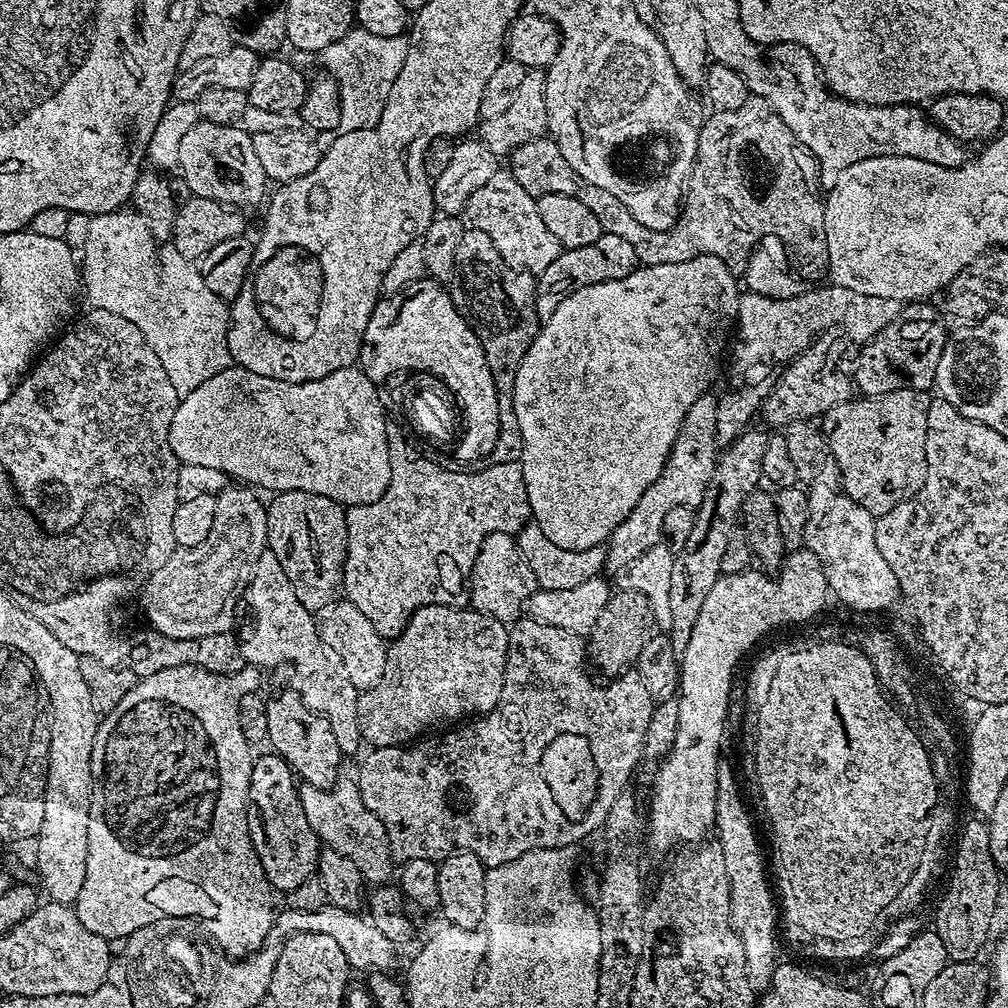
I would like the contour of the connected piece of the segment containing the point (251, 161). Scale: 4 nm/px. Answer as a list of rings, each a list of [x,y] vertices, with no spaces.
[[[200,120],[183,137],[177,162],[178,173],[193,196],[231,204],[241,210],[248,210],[251,204],[265,203],[270,188],[269,178],[258,162],[251,135],[239,126],[218,126],[214,122]]]

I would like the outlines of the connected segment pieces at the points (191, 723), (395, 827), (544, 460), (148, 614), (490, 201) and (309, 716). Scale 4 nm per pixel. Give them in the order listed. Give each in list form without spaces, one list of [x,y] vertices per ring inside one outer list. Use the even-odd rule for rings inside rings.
[[[174,666],[174,670],[162,670],[158,674],[137,679],[134,690],[130,690],[130,694],[126,694],[126,698],[122,698],[122,702],[118,702],[118,706],[114,706],[114,710],[107,712],[99,721],[92,747],[92,801],[86,850],[86,879],[82,881],[82,890],[74,907],[78,922],[82,922],[86,930],[94,930],[94,934],[109,942],[134,934],[139,927],[146,926],[157,918],[158,913],[161,917],[204,916],[205,922],[212,924],[206,928],[207,935],[220,936],[220,940],[224,940],[224,945],[232,948],[232,952],[241,952],[244,956],[257,952],[270,934],[277,914],[277,909],[272,908],[274,889],[262,870],[262,862],[258,862],[258,854],[254,850],[248,829],[248,795],[254,748],[249,744],[246,734],[242,734],[242,726],[238,726],[240,700],[237,689],[228,688],[228,684],[227,679],[198,666]]]
[[[531,618],[517,619],[508,630],[508,653],[506,654],[506,674],[502,682],[502,698],[498,706],[494,706],[494,710],[469,719],[456,726],[461,726],[461,728],[453,727],[448,730],[453,730],[453,732],[448,732],[445,736],[436,736],[433,740],[420,738],[403,746],[395,744],[385,748],[372,748],[369,756],[361,762],[358,783],[362,802],[366,802],[366,810],[373,812],[378,822],[382,822],[393,857],[400,862],[414,858],[426,858],[439,862],[447,856],[453,856],[456,852],[469,852],[482,861],[485,869],[490,869],[502,866],[506,862],[514,862],[522,858],[522,854],[534,850],[570,848],[579,845],[579,840],[586,839],[591,832],[599,833],[607,822],[611,806],[629,787],[628,779],[631,778],[640,755],[645,755],[647,727],[650,726],[654,697],[643,677],[636,670],[621,672],[619,676],[611,677],[607,681],[608,685],[599,684],[595,678],[597,679],[590,671],[585,637],[570,630],[562,630],[562,626],[546,626],[546,622],[538,622]],[[550,766],[552,766],[552,784],[546,778],[546,772],[550,772]]]
[[[695,256],[686,262],[673,264],[649,264],[637,266],[626,278],[603,280],[586,286],[577,292],[571,292],[554,314],[543,321],[540,333],[534,338],[518,374],[514,378],[514,414],[518,418],[518,430],[522,430],[522,458],[519,466],[522,478],[526,478],[526,494],[530,498],[531,519],[562,550],[590,550],[590,546],[604,544],[613,530],[638,506],[642,494],[662,474],[668,461],[670,450],[678,438],[678,430],[686,418],[686,410],[694,406],[698,397],[705,395],[716,380],[716,371],[720,368],[720,355],[724,352],[724,343],[729,343],[730,333],[736,324],[736,312],[740,308],[741,289],[736,289],[737,277],[732,269],[713,256]]]
[[[227,486],[215,493],[214,518],[217,522],[232,520],[232,536],[213,534],[193,548],[177,547],[158,570],[148,575],[138,593],[147,627],[175,640],[201,640],[233,631],[236,600],[232,595],[247,589],[253,563],[268,543],[268,510],[265,501],[255,494],[248,486]]]
[[[498,170],[486,186],[478,186],[478,190],[470,194],[463,215],[471,227],[490,234],[490,242],[494,242],[498,254],[502,254],[509,266],[521,272],[538,274],[546,270],[546,266],[550,266],[550,262],[554,262],[562,251],[560,240],[554,238],[554,234],[550,234],[542,223],[536,197],[526,194],[526,190],[518,186],[511,171]]]
[[[291,690],[278,693],[273,700],[267,701],[267,706],[267,743],[272,744],[271,751],[282,757],[303,783],[315,788],[335,786],[342,776],[342,753],[338,738],[334,738],[334,730],[330,730],[330,722],[326,722],[326,718],[322,718],[318,713],[310,711],[300,695]]]

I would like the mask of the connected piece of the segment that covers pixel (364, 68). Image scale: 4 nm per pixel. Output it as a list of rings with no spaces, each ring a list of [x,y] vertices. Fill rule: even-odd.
[[[359,26],[324,49],[322,59],[333,72],[328,71],[340,91],[340,132],[366,128],[379,122],[382,110],[392,97],[392,87],[398,78],[398,70],[402,70],[402,62],[406,62],[407,53],[408,41],[404,36],[378,38],[378,34],[370,34]]]

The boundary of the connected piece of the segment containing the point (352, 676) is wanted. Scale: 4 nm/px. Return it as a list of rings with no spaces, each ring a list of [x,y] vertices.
[[[341,598],[319,617],[318,627],[320,640],[338,661],[339,671],[344,673],[345,678],[358,690],[373,688],[386,670],[388,644],[385,637],[374,630],[370,618],[366,618],[366,614],[362,614],[362,610],[358,610],[358,606],[351,604],[347,598]]]

